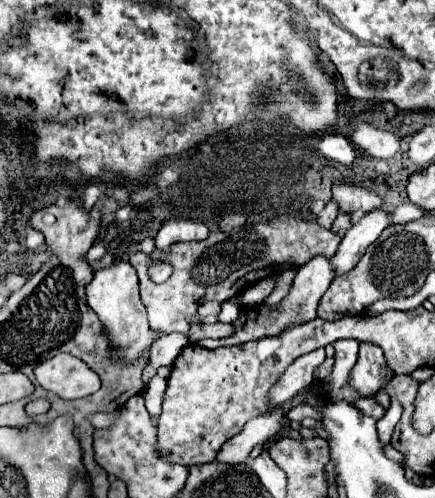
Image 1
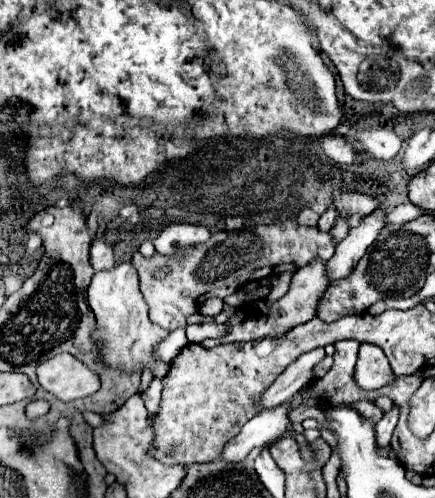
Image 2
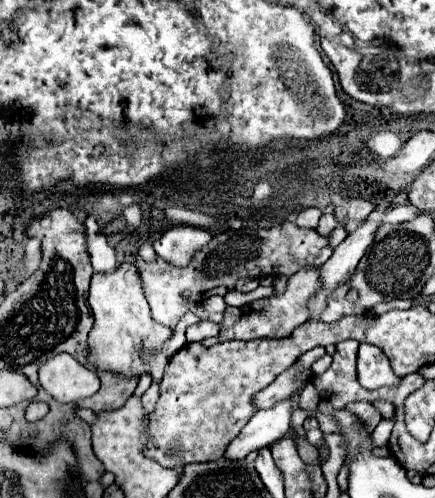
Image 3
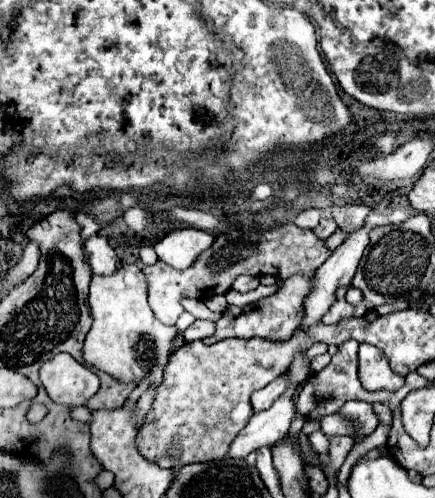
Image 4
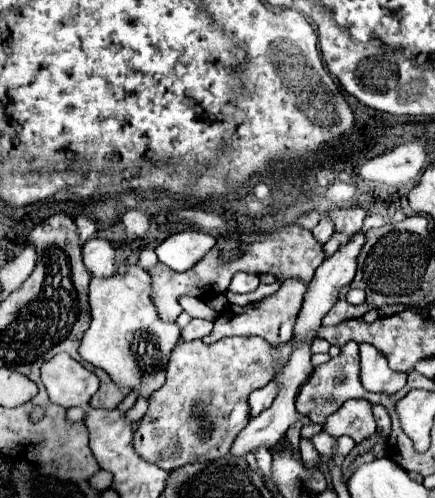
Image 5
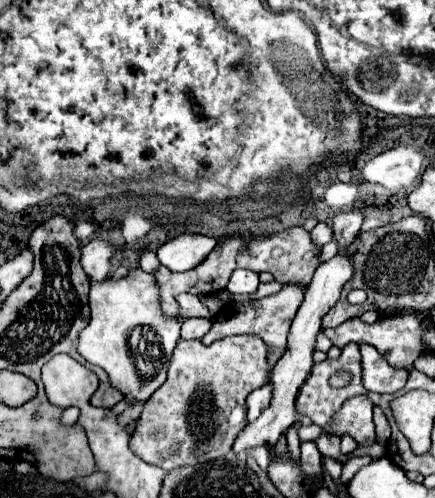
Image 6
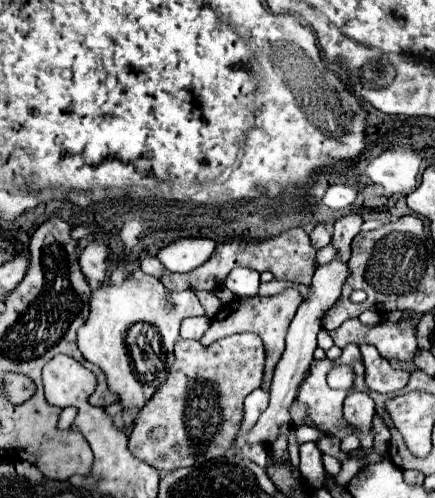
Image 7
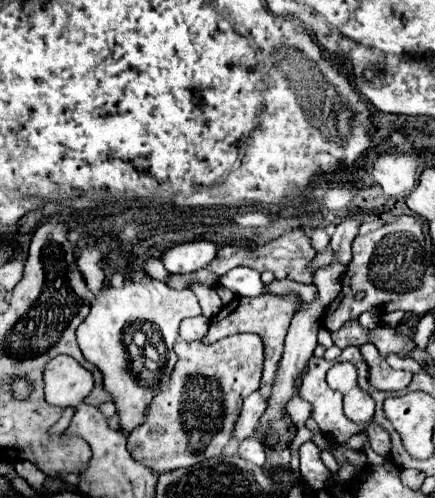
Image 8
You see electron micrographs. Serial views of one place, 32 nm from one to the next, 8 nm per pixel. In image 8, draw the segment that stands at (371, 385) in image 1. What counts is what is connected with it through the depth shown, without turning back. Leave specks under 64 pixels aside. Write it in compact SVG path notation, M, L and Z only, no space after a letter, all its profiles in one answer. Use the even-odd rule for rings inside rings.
M362 344L360 352L370 370L370 384L378 390L402 390L410 384L412 372L408 370L394 370L386 364L384 356L376 350L374 344Z

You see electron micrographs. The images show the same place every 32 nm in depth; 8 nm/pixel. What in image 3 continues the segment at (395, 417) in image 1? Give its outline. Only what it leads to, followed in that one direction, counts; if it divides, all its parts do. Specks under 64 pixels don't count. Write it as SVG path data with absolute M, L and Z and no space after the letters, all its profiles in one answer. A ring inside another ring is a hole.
M392 418L392 420L382 420L382 422L374 428L374 432L372 432L372 436L370 436L370 444L372 444L374 448L376 448L376 446L386 446L388 440L390 440L392 426L394 426L394 418Z

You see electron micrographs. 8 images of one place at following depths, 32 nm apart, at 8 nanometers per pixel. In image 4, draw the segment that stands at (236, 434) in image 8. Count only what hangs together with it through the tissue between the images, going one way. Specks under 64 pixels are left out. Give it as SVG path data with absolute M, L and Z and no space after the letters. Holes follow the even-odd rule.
M278 376L276 380L272 380L268 386L264 386L262 390L256 390L252 396L250 396L250 404L252 404L252 410L254 412L262 412L266 408L272 406L272 402L284 394L286 390L286 380L282 376Z

